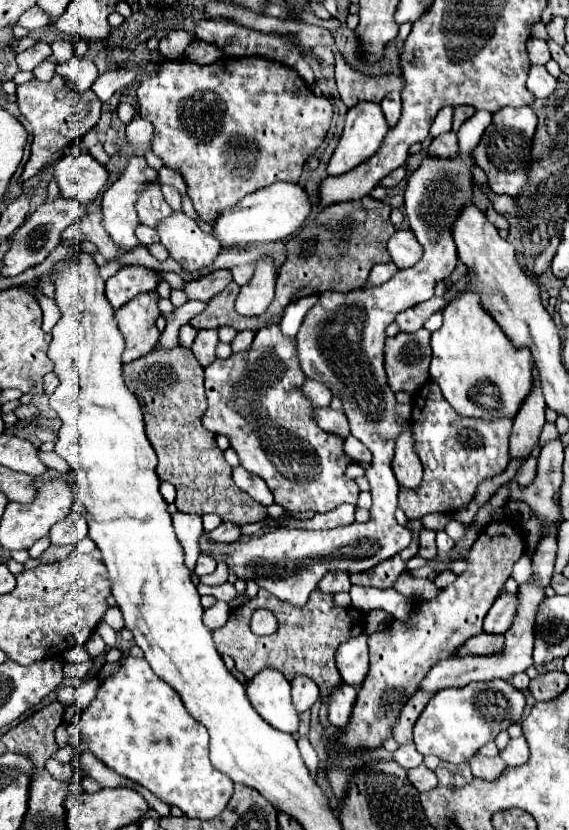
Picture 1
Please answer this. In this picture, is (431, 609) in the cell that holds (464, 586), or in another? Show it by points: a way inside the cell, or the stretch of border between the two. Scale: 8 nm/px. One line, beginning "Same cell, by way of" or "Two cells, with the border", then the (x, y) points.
Same cell, by way of (454, 610)

